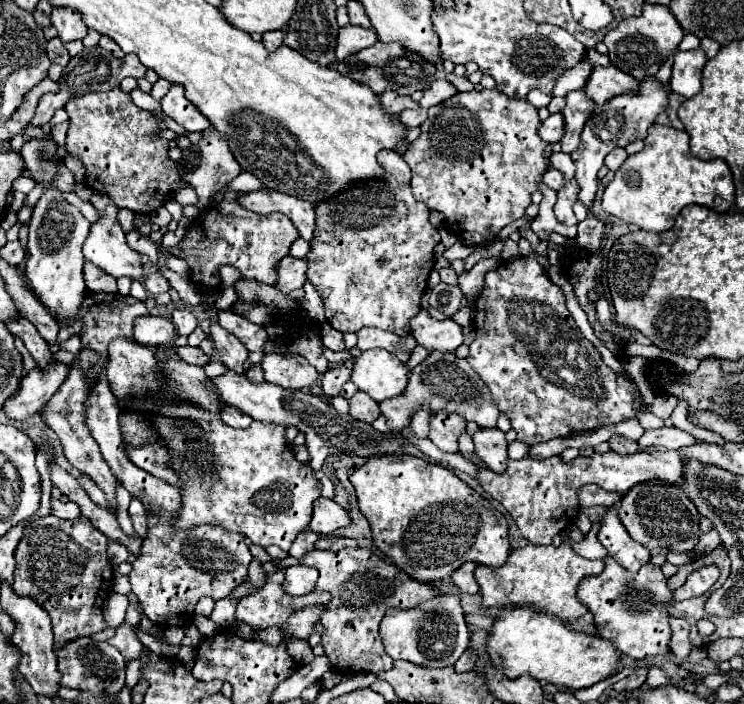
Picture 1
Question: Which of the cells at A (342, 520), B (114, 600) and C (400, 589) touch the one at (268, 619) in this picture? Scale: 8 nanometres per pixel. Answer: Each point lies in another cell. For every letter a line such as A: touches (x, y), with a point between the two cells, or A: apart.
A: apart
B: apart
C: touches (325, 592)

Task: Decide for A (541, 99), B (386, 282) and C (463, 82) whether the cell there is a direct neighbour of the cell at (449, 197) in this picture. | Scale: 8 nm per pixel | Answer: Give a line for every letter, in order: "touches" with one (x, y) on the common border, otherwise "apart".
A: touches (531, 103)
B: touches (410, 184)
C: touches (465, 91)

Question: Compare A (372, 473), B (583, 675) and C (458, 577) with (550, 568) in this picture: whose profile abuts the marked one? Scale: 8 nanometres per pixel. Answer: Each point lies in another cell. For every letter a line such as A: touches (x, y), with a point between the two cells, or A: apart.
A: touches (498, 566)
B: touches (536, 609)
C: touches (476, 579)

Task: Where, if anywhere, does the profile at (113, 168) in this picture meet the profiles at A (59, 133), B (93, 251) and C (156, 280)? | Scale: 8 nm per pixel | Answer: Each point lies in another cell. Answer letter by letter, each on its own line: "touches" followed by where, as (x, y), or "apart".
A: touches (66, 132)
B: touches (108, 197)
C: apart

